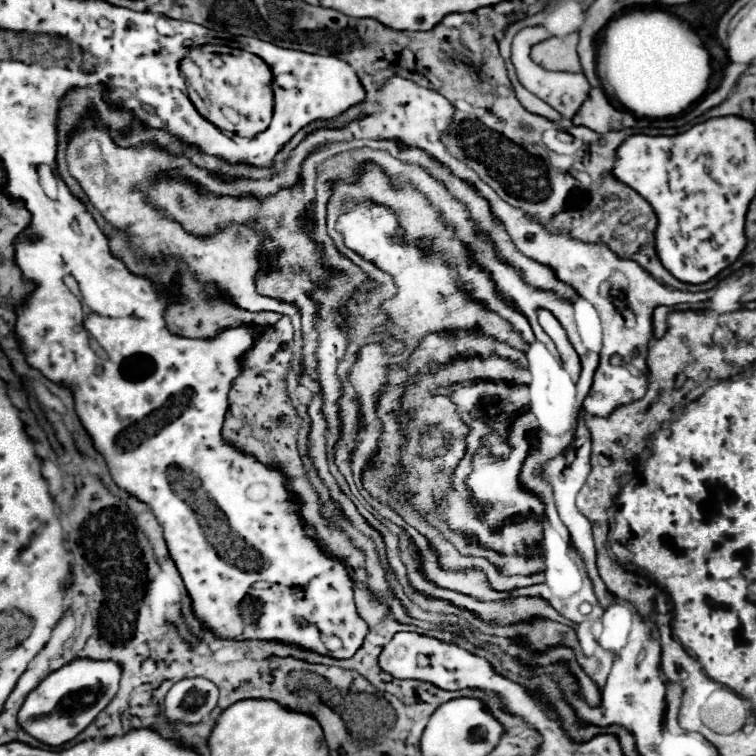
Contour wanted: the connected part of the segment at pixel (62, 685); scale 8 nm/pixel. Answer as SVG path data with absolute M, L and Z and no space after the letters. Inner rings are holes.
M76 658L60 670L52 672L46 680L32 690L18 712L18 724L36 740L48 746L62 746L78 736L114 698L120 686L122 668L118 662Z

